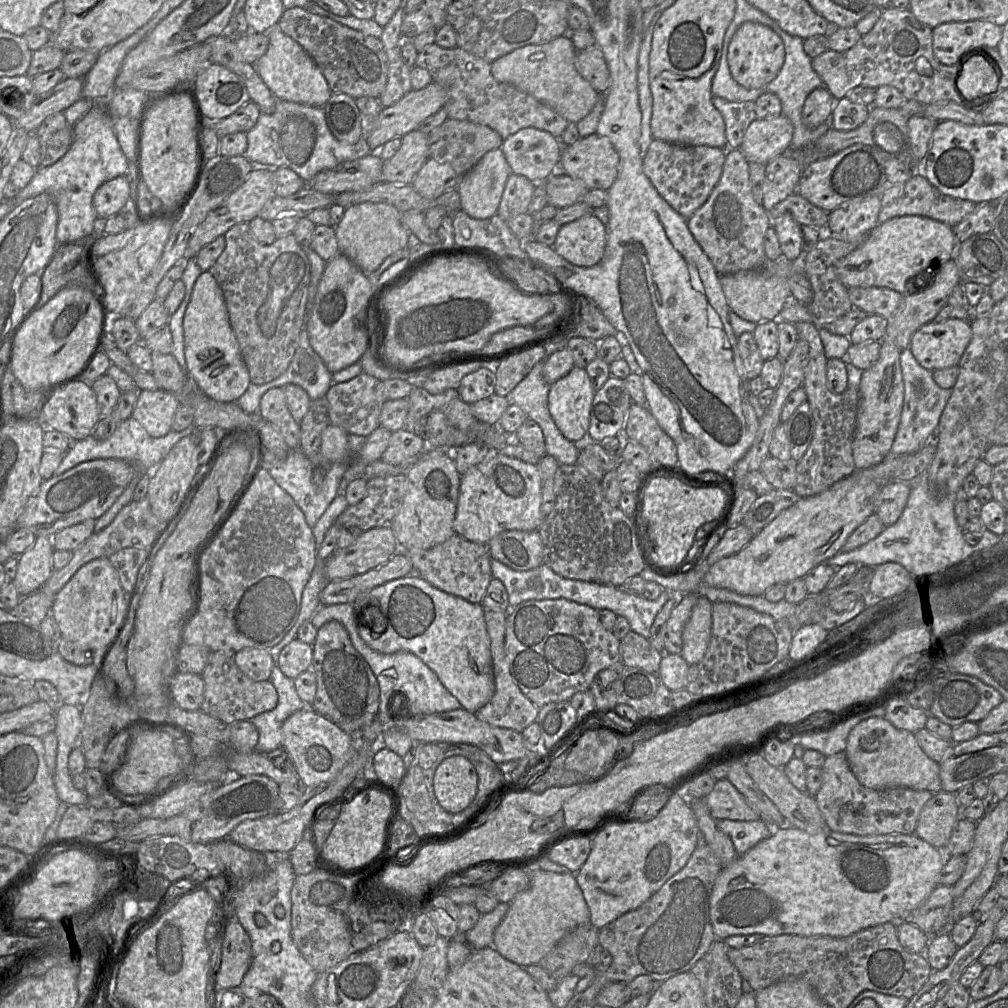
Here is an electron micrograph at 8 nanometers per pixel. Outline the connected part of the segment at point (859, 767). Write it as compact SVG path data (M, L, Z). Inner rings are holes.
M883 717L858 723L849 733L845 754L857 780L869 789L906 787L932 793L942 791L939 764L925 754L914 733L896 728Z

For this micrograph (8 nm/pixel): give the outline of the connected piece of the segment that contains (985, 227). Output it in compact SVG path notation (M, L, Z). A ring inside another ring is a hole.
M979 203L977 208L968 214L953 229L957 242L963 242L975 234L991 233L995 224L995 203Z

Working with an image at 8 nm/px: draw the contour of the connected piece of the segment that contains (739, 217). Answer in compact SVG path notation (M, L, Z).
M728 148L726 150L722 175L717 185L714 187L707 201L687 220L690 232L709 257L716 271L720 275L725 275L741 270L760 269L769 261L764 250L764 237L768 228L772 227L772 222L770 214L753 197L750 184L749 162L740 149Z

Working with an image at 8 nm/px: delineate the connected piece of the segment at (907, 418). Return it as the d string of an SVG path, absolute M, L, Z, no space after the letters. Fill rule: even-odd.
M909 348L901 350L900 366L904 383L904 400L891 455L911 455L921 450L936 435L940 417L952 390L939 387L933 379L932 371L922 367Z

